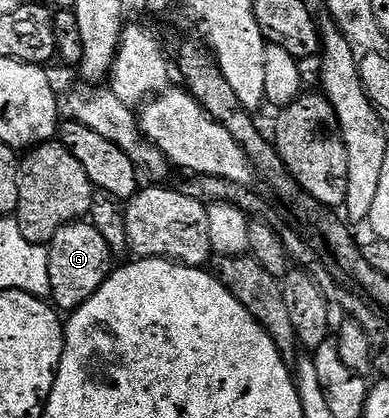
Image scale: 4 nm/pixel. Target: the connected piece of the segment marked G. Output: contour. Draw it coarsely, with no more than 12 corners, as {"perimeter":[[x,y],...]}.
{"perimeter":[[89,220],[47,249],[51,302],[78,310],[109,279],[113,251]]}

